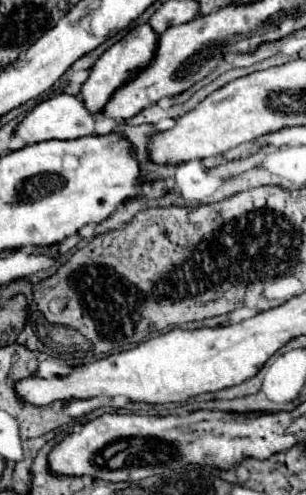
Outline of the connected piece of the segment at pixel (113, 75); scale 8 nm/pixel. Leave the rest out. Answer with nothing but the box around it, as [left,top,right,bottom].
[81,24,159,114]

